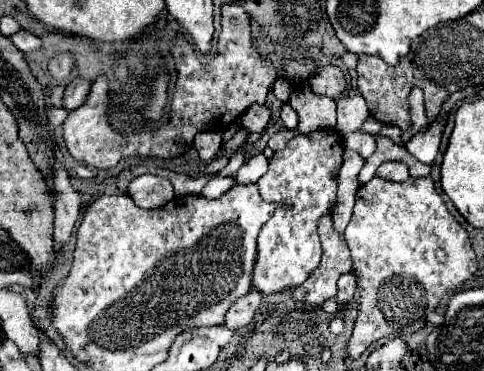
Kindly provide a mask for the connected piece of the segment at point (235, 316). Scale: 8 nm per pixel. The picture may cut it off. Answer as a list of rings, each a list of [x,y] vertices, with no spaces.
[[[253,289],[251,293],[247,293],[239,301],[235,301],[235,305],[231,305],[223,325],[227,325],[229,329],[237,329],[237,327],[249,325],[253,315],[255,315],[255,311],[257,311],[257,307],[261,305],[261,301],[263,301],[263,295],[257,289]]]

